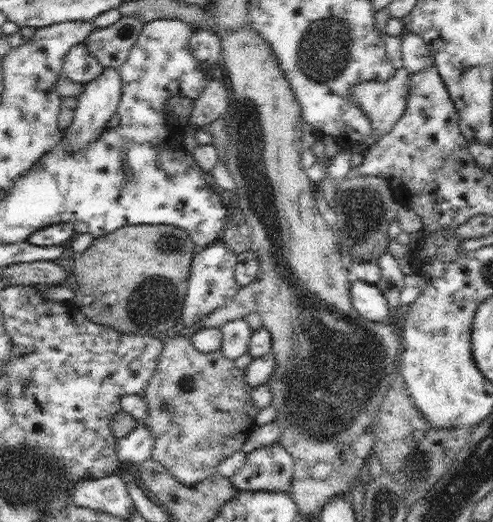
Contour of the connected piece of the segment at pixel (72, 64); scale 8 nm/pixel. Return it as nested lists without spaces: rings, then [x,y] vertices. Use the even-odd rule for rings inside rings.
[[[81,42],[73,45],[66,55],[62,75],[75,83],[86,84],[103,74],[103,70],[105,69],[99,59]]]

